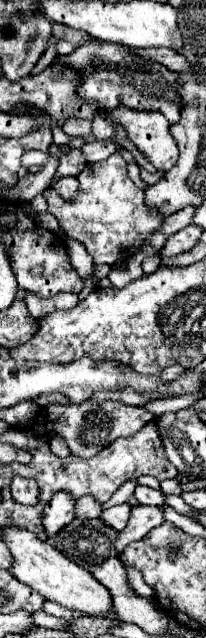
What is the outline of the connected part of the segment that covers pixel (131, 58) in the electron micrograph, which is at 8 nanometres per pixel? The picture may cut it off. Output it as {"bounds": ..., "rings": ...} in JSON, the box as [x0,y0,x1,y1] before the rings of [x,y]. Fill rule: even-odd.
{"bounds":[56,42,180,122],"rings":[[[90,42],[76,48],[68,56],[58,56],[56,60],[70,64],[82,76],[82,86],[78,94],[84,100],[94,100],[96,106],[106,116],[108,110],[118,106],[128,106],[136,110],[160,110],[170,122],[180,120],[180,96],[176,84],[176,72],[164,68],[162,64],[154,64],[140,56],[134,56],[126,46],[108,44],[108,42]]]}

